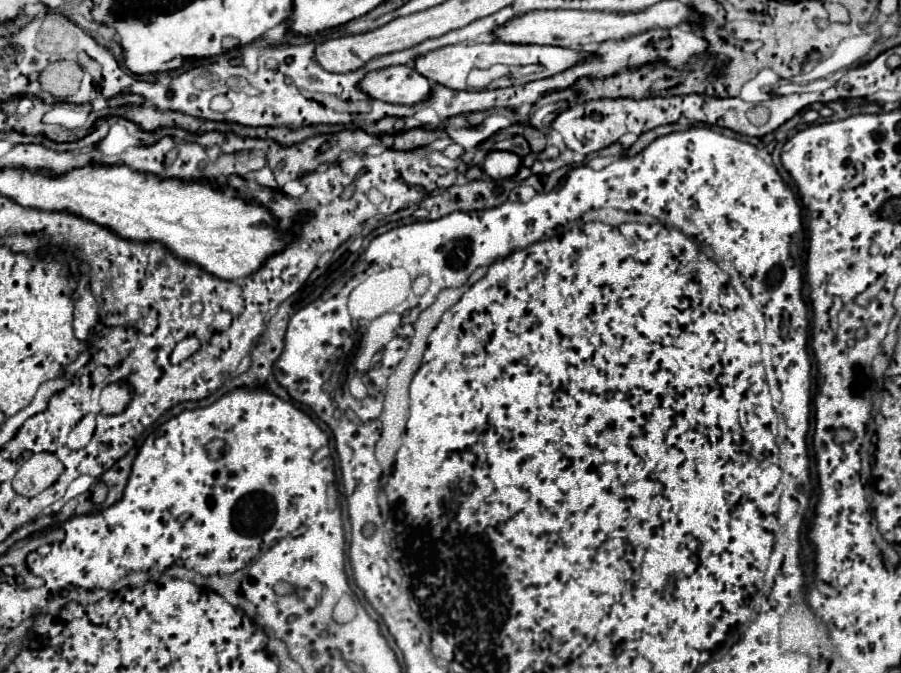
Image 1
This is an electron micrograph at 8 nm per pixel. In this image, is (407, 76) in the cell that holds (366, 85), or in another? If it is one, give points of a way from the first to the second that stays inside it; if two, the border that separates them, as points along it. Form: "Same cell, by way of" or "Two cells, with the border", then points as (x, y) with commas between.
Same cell, by way of (395, 82)

